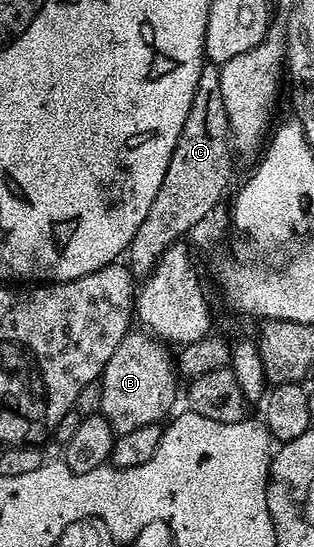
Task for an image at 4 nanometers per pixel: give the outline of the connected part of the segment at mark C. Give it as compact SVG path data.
M207 62L201 70L201 78L197 78L189 118L185 118L181 138L177 138L177 146L173 146L173 158L169 158L169 170L165 170L161 190L157 190L149 214L145 214L141 226L137 226L137 234L133 234L133 242L125 253L132 276L147 277L157 266L161 254L165 254L169 246L180 243L197 221L221 203L231 180L231 154L232 136L221 94L221 74L216 65Z

